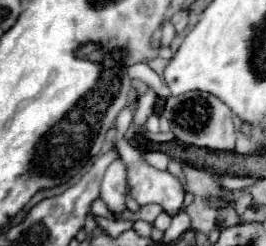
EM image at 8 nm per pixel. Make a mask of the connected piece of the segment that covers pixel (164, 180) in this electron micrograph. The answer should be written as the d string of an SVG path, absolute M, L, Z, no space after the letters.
M127 105L127 107L117 115L117 121L115 121L115 127L119 129L119 133L117 133L117 149L119 149L119 157L125 161L127 171L129 171L131 197L133 197L139 205L157 203L157 205L161 205L169 215L177 215L179 209L183 207L185 191L183 191L183 187L181 187L181 183L179 183L177 177L173 177L169 171L159 171L159 169L147 165L145 159L143 159L143 153L137 151L137 149L133 149L133 147L129 145L129 141L125 139L125 131L127 131L127 127L129 127L131 119L133 119L133 107Z

